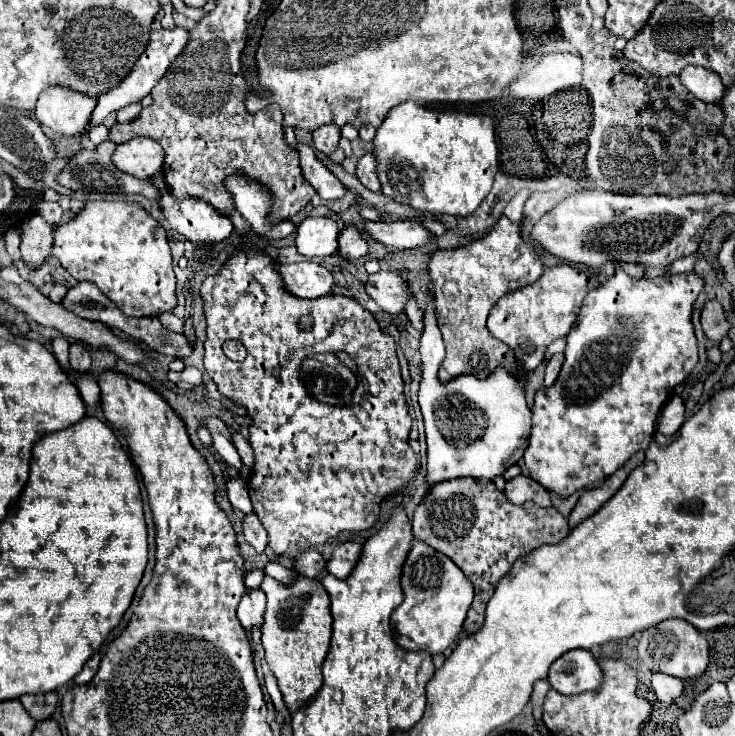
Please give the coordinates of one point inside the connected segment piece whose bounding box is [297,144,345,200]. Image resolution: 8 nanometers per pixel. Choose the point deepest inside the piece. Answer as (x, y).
(316, 173)

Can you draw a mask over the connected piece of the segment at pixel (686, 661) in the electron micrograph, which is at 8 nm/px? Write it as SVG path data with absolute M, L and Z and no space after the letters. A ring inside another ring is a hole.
M675 618L665 620L653 628L647 628L641 634L637 652L639 652L639 660L649 670L657 668L657 672L677 676L681 680L699 678L707 670L707 664L709 664L709 648L707 648L705 636L693 624L685 620L675 620Z

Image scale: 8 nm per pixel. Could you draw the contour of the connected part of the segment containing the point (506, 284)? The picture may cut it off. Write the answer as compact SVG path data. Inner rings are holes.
M501 216L493 226L493 232L485 234L481 240L475 240L467 248L429 254L427 272L433 282L437 322L447 348L447 356L439 368L441 382L451 382L461 374L473 374L483 380L497 366L503 366L505 358L511 354L503 342L489 334L485 322L489 310L501 296L533 284L543 274L543 266L533 248L519 248L519 230L521 222L515 224L507 216Z

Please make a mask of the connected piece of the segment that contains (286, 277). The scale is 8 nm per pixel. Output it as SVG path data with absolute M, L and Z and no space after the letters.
M313 260L299 264L283 264L279 268L285 288L299 298L319 298L331 292L333 274Z

